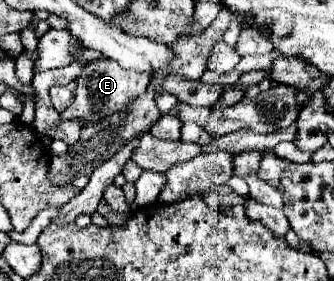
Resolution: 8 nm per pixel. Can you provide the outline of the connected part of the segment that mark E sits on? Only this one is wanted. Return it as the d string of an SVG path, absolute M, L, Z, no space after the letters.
M108 58L92 60L82 68L82 74L76 80L78 88L76 88L74 102L62 114L66 114L68 118L80 118L94 124L102 118L112 116L114 112L122 112L136 96L142 96L142 92L146 92L148 82L150 82L150 74L146 72L128 72L120 68L120 64L114 64Z

